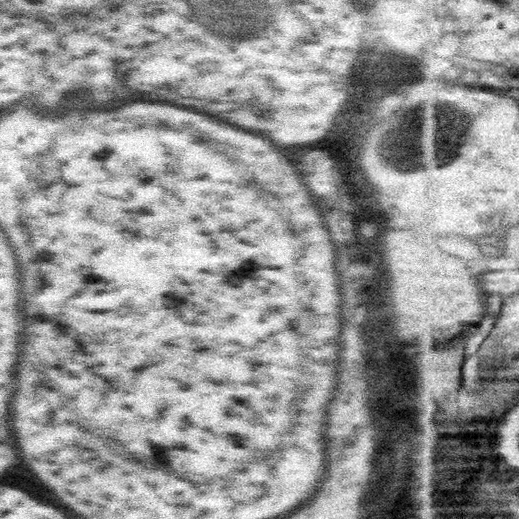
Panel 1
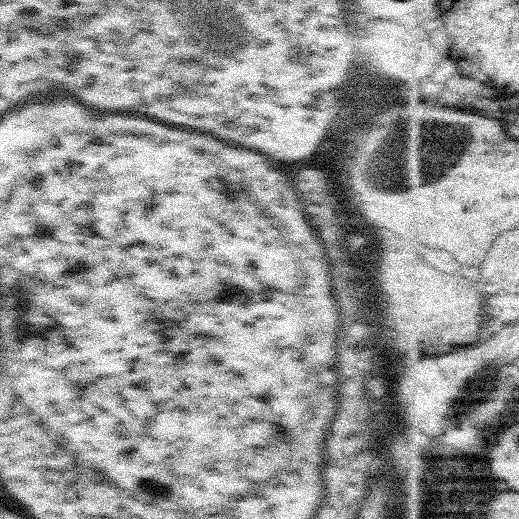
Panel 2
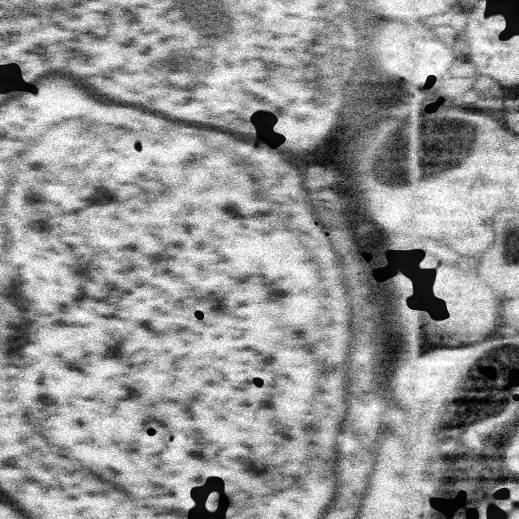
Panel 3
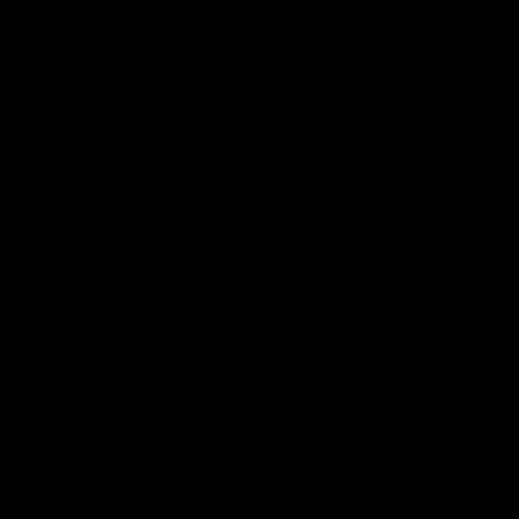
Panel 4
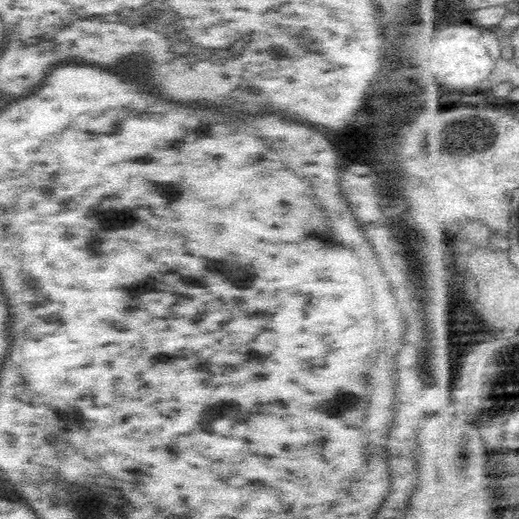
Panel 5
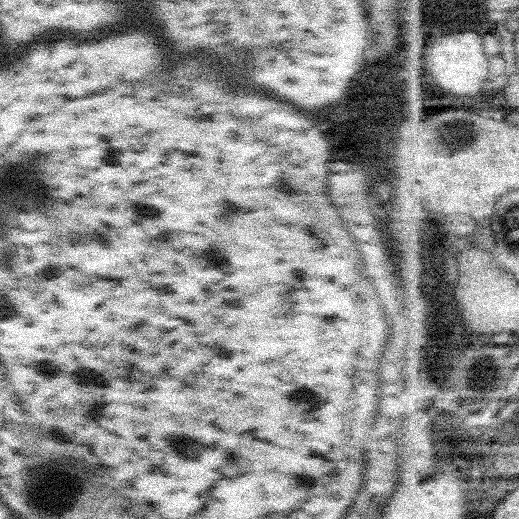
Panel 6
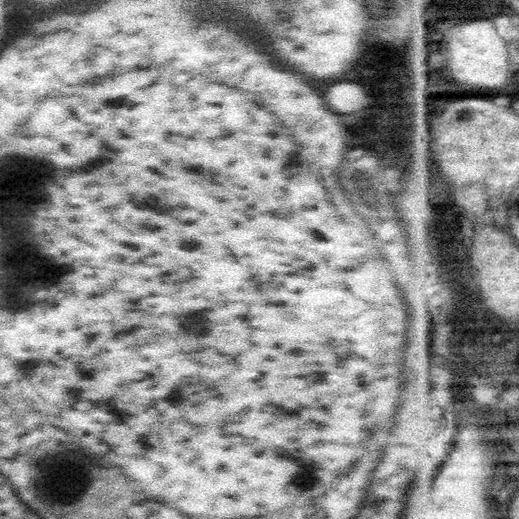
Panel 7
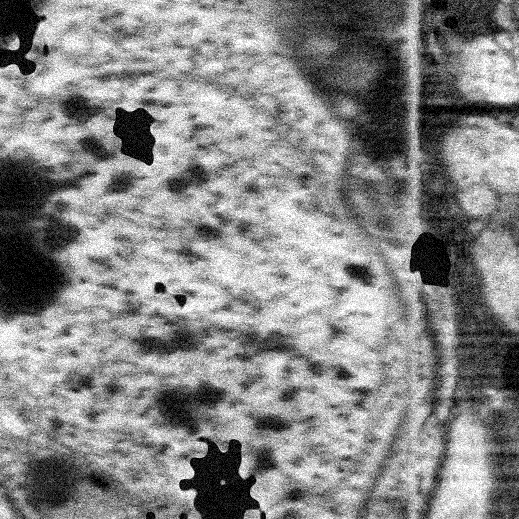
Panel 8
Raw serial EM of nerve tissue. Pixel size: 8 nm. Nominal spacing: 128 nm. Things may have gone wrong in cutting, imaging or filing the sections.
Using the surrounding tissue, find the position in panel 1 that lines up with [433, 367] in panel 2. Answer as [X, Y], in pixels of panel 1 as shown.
[446, 345]

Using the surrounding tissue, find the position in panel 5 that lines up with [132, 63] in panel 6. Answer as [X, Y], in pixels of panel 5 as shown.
[147, 73]

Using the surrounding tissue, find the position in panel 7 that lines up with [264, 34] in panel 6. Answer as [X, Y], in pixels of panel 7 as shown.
[268, 22]

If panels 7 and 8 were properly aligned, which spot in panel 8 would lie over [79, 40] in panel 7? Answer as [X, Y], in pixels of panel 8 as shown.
[75, 49]

